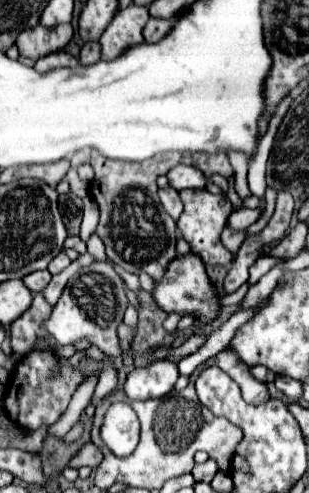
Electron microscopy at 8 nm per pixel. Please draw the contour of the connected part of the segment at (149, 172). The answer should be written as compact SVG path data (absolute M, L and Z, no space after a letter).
M93 151L91 165L95 169L95 183L93 183L95 189L91 191L91 195L95 197L101 211L101 219L95 233L105 243L107 257L129 273L135 273L135 275L147 273L155 281L159 281L165 275L169 261L177 257L177 251L175 251L177 225L165 213L159 201L157 177L165 175L169 169L181 163L195 165L197 169L205 173L207 179L213 173L221 173L225 177L233 175L231 163L225 153L217 153L217 157L205 157L205 153L179 153L179 155L165 153L165 155L145 159L141 163L131 163L131 161L113 161Z

